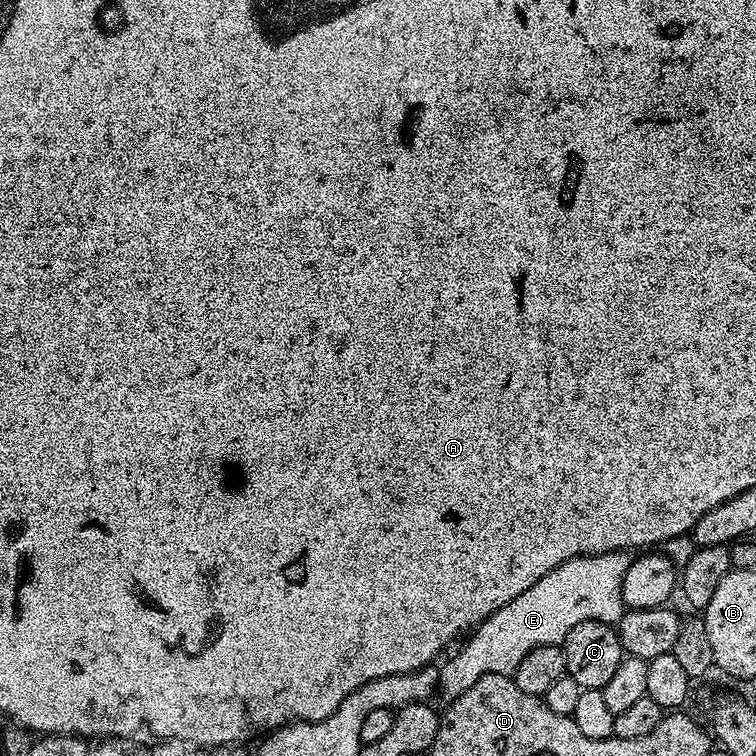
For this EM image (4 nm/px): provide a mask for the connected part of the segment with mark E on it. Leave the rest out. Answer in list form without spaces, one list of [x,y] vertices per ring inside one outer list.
[[[627,551],[603,552],[597,556],[575,556],[562,562],[562,566],[550,570],[550,574],[546,574],[546,578],[538,578],[538,582],[534,582],[534,586],[530,586],[530,590],[522,590],[522,594],[518,594],[518,598],[506,602],[506,606],[502,606],[502,610],[490,614],[490,618],[486,618],[476,625],[471,635],[465,639],[469,640],[445,664],[439,665],[439,695],[441,697],[444,695],[445,701],[451,702],[457,700],[462,694],[466,694],[466,690],[470,690],[470,686],[474,686],[474,682],[478,682],[486,674],[506,676],[515,673],[516,667],[520,665],[522,658],[526,658],[526,654],[530,654],[530,650],[551,644],[563,645],[570,630],[580,622],[597,620],[608,625],[619,625],[620,619],[623,618],[626,611],[622,590],[629,563],[630,556]]]

